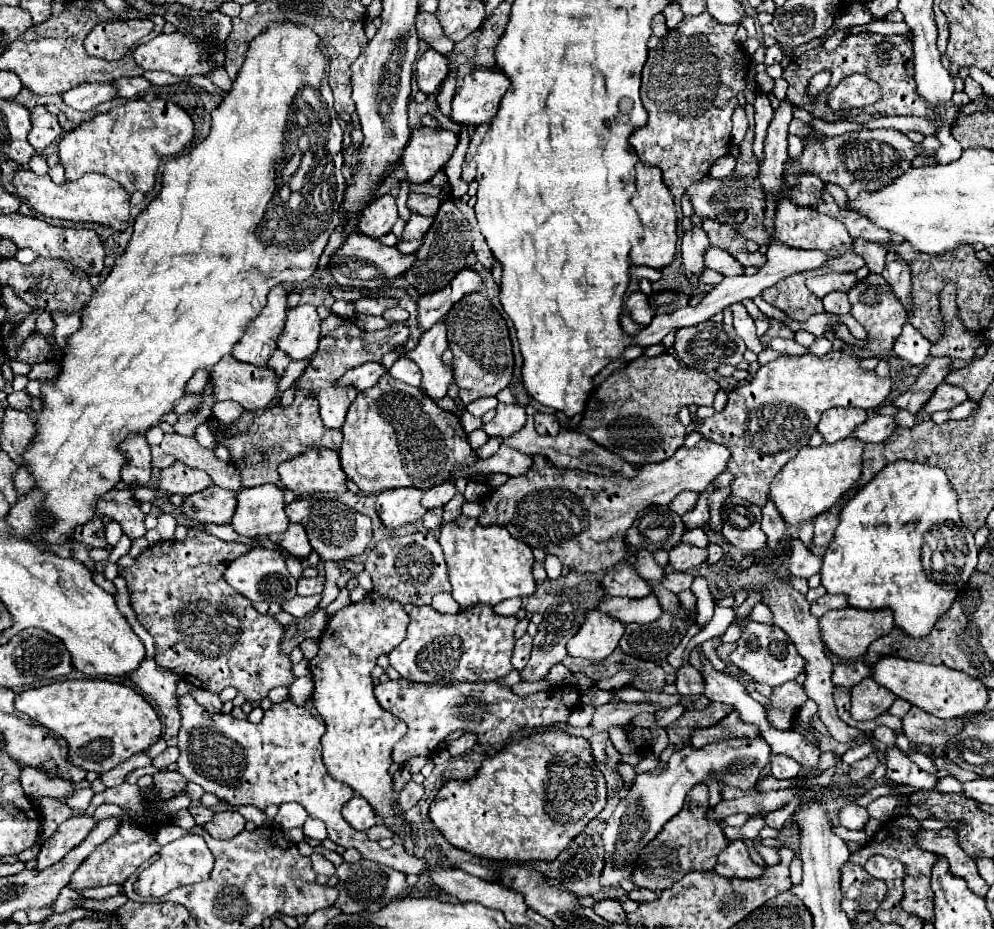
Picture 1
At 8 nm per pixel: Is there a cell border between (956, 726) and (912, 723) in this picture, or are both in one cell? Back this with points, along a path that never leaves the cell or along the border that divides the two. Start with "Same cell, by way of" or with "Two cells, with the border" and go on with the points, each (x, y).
Same cell, by way of (934, 727)

